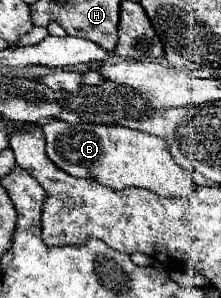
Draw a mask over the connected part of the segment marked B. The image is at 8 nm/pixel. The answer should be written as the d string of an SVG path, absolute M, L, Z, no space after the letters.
M49 119L43 131L47 141L47 157L73 177L89 177L117 191L125 187L145 187L165 197L185 197L195 191L191 173L173 161L169 145L161 137L127 129L123 125L71 125L59 119Z

